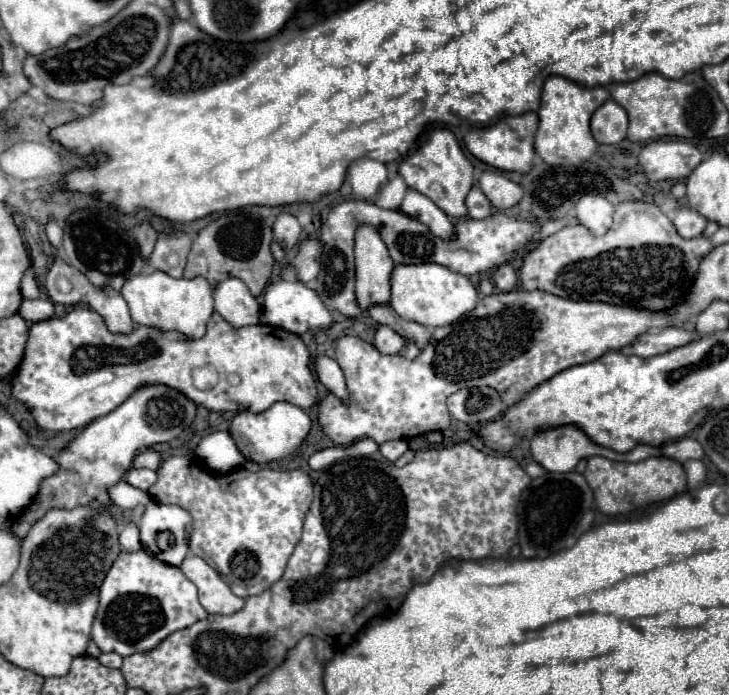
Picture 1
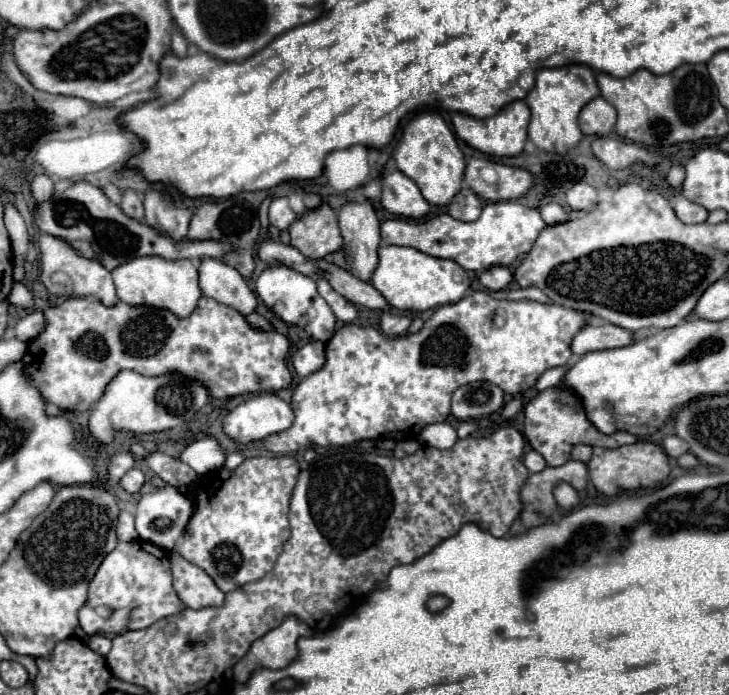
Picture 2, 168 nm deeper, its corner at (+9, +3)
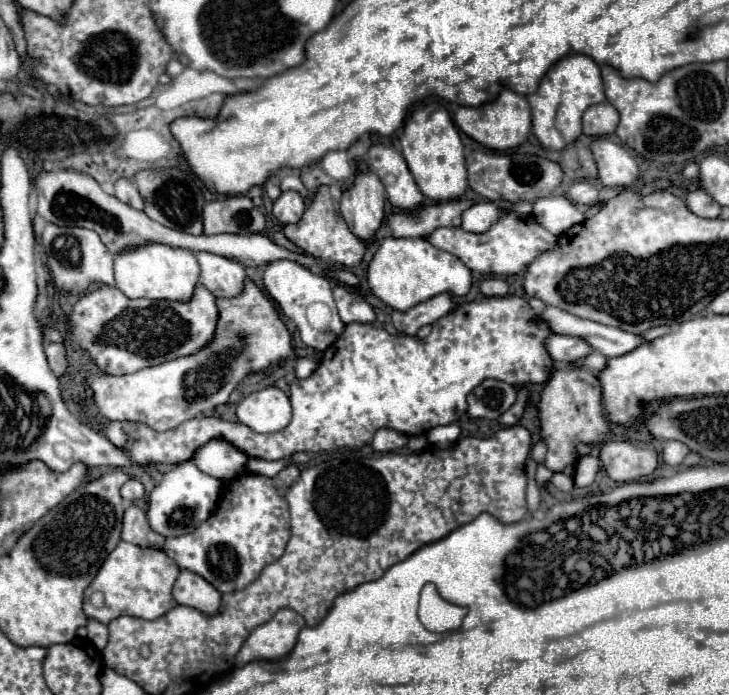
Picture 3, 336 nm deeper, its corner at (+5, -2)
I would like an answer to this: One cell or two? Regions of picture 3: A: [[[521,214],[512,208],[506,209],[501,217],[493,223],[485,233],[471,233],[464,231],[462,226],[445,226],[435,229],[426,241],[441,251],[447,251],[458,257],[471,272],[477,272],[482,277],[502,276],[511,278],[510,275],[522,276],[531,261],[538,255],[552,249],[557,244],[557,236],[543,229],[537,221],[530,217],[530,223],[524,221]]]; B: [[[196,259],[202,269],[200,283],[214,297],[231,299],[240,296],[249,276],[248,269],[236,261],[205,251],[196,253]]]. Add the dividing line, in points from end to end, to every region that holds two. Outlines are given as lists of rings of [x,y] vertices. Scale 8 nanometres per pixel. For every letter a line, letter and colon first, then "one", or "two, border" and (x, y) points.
A: one
B: one

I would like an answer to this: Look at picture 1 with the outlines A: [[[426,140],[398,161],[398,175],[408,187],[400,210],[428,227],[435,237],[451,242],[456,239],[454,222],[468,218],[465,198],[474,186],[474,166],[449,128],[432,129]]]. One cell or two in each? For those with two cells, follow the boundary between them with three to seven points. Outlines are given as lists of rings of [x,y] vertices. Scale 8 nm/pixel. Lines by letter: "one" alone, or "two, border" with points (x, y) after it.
A: two, border (408, 188), (413, 188), (426, 195), (454, 221)

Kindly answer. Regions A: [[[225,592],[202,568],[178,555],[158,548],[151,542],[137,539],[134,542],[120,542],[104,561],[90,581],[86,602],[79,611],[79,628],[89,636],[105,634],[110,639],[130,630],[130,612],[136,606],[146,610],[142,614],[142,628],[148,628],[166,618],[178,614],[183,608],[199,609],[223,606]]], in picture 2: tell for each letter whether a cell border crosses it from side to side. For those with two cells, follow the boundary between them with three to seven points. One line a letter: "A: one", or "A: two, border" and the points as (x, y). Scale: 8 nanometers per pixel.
A: two, border (169, 552), (168, 561), (172, 586), (184, 607)

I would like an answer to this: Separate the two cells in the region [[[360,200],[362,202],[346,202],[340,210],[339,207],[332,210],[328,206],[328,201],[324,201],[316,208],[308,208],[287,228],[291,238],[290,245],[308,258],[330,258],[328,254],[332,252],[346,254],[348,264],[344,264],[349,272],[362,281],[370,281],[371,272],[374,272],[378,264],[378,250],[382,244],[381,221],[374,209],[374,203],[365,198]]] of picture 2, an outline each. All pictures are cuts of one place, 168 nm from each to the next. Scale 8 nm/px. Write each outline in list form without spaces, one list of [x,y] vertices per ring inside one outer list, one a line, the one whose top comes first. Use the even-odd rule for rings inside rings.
[[[360,198],[362,202],[346,202],[342,208],[336,210],[337,222],[339,225],[344,246],[342,254],[346,254],[344,263],[349,272],[360,278],[362,281],[370,281],[371,272],[374,272],[378,264],[378,250],[381,241],[381,221],[376,214],[375,204],[365,198]]]
[[[328,201],[307,209],[287,228],[290,245],[308,258],[330,258],[332,252],[342,253],[344,238],[337,222],[336,208],[332,210]]]

